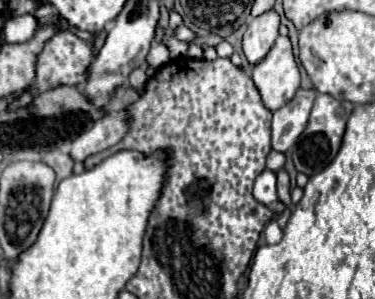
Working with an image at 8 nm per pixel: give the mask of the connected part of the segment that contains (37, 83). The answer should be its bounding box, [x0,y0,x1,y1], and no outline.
[31,26,91,92]

